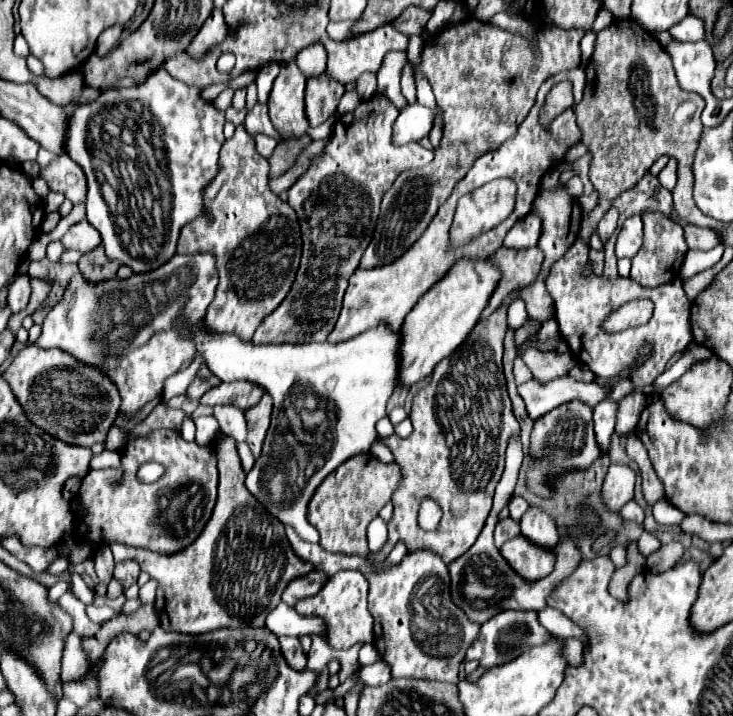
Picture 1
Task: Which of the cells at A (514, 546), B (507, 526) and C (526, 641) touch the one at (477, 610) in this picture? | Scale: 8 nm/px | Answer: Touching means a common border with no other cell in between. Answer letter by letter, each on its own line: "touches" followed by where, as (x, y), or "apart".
A: touches (523, 576)
B: touches (493, 535)
C: touches (508, 609)

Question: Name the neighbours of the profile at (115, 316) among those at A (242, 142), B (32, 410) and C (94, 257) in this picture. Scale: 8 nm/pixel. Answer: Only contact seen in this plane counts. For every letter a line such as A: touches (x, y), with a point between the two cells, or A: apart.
A: touches (217, 281)
B: touches (89, 365)
C: touches (94, 280)

